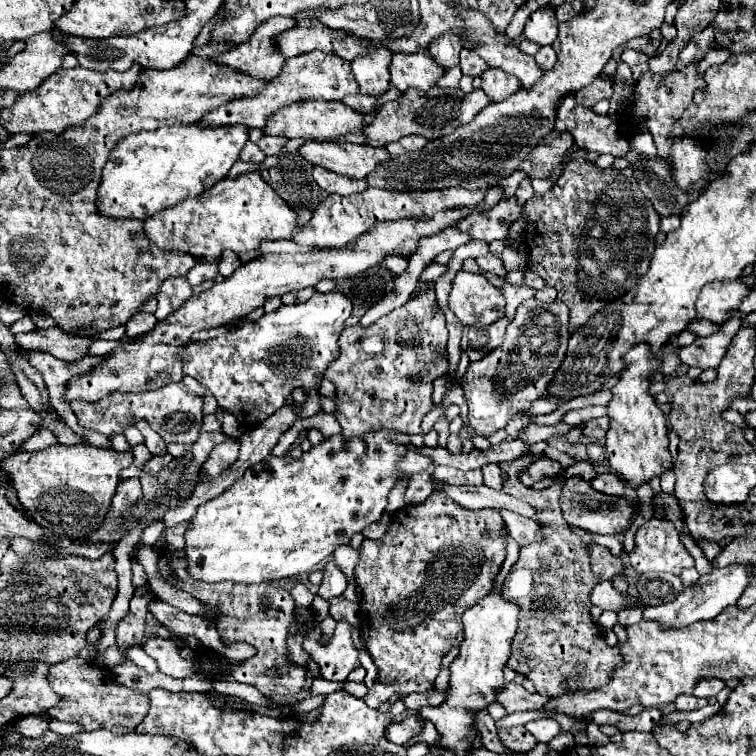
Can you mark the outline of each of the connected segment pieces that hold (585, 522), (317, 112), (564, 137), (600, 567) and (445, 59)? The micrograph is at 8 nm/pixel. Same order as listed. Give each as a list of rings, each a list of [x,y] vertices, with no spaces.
[[[571,476],[567,478],[567,482],[563,484],[561,490],[561,510],[563,510],[563,518],[567,520],[569,526],[573,528],[583,528],[587,532],[593,534],[617,534],[617,532],[625,532],[627,526],[633,522],[633,518],[639,514],[641,504],[637,498],[631,496],[609,496],[609,494],[601,494],[597,492],[591,484],[587,484],[581,476]]]
[[[303,100],[301,104],[291,104],[289,108],[281,108],[273,114],[273,120],[265,126],[265,134],[269,136],[287,136],[287,138],[309,138],[309,140],[335,140],[339,136],[347,136],[351,132],[361,132],[365,114],[345,106],[343,102],[325,102],[325,100]]]
[[[557,132],[545,136],[521,162],[521,170],[529,178],[549,178],[551,170],[561,162],[563,154],[573,146],[573,136],[569,132]]]
[[[589,542],[587,552],[591,558],[591,570],[601,580],[611,580],[615,574],[625,574],[625,566],[623,566],[621,558],[611,556],[611,552],[605,546]]]
[[[445,32],[429,44],[429,52],[431,52],[433,60],[439,66],[443,66],[445,70],[459,64],[459,50],[461,50],[461,40],[453,32]]]

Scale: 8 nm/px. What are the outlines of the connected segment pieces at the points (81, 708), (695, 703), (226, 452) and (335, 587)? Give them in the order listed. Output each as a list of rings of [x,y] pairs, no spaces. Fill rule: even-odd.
[[[69,658],[49,666],[49,670],[51,670],[49,672],[51,688],[61,696],[61,702],[49,710],[51,716],[55,716],[57,720],[79,722],[85,730],[103,728],[113,734],[127,734],[135,730],[135,726],[145,718],[145,712],[149,710],[148,694],[129,692],[127,688],[121,688],[121,685],[111,676],[110,670],[101,667],[95,661],[87,662],[83,658]]]
[[[677,696],[675,700],[675,706],[679,710],[697,710],[697,708],[703,708],[707,702],[703,702],[703,698],[697,698],[697,696]]]
[[[227,438],[223,444],[215,446],[205,462],[205,470],[209,472],[209,480],[219,476],[225,468],[229,468],[229,464],[233,464],[233,460],[237,460],[237,452],[239,452],[237,438]]]
[[[329,562],[323,568],[323,582],[319,584],[315,594],[321,596],[323,600],[333,600],[345,592],[347,582],[349,582],[349,578],[341,572],[341,568],[335,562]]]

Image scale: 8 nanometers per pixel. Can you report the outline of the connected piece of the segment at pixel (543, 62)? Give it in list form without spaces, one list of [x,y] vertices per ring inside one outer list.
[[[541,46],[541,50],[535,54],[535,60],[541,66],[541,70],[549,70],[553,68],[553,62],[557,62],[557,54],[551,46]]]

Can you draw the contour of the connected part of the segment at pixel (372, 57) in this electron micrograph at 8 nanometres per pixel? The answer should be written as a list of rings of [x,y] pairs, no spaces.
[[[367,38],[361,40],[365,40],[371,50],[353,60],[353,74],[363,94],[383,94],[389,90],[389,62],[393,52],[381,44],[373,44]]]

